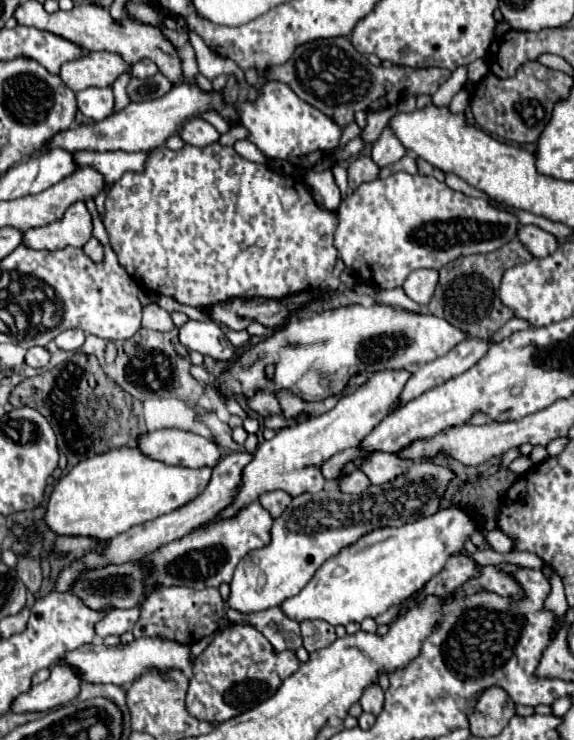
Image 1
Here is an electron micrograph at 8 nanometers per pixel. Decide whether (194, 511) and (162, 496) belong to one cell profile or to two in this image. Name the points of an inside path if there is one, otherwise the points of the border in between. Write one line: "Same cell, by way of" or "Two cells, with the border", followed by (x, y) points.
Two cells, with the border (160, 517), (160, 515), (171, 513), (174, 509), (178, 509), (178, 507), (182, 507), (182, 505), (189, 503), (192, 499), (196, 499), (201, 493)

